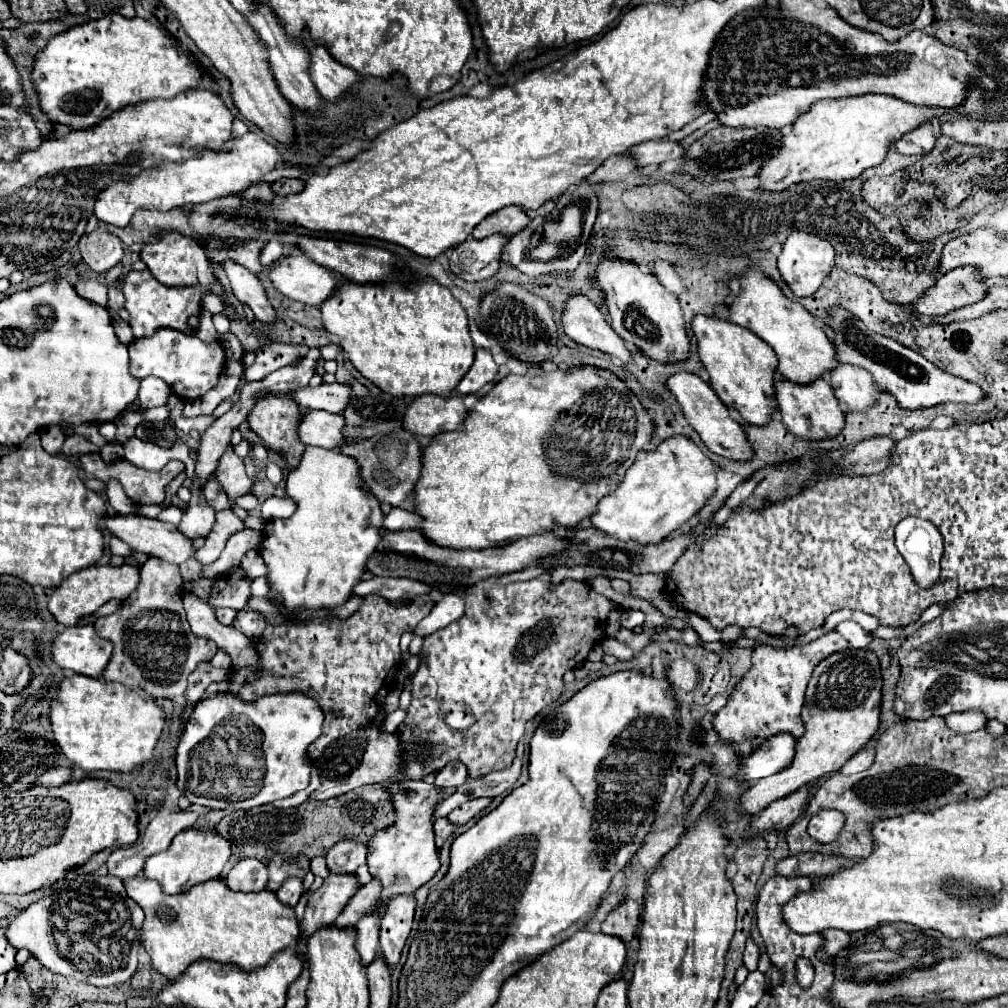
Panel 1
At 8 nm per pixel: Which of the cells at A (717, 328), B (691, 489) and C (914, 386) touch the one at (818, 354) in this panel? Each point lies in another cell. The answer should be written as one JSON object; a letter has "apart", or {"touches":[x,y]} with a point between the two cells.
{"A":{"touches":[762,340]},"B":"apart","C":{"touches":[835,353]}}

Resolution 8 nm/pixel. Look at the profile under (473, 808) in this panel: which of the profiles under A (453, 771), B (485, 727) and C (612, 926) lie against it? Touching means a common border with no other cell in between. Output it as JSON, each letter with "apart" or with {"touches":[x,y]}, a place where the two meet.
{"A":"apart","B":"apart","C":"apart"}

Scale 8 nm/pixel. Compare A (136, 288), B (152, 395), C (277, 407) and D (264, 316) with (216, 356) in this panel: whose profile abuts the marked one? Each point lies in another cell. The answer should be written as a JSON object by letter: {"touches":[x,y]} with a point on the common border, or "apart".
{"A":{"touches":[163,328]},"B":{"touches":[158,378]},"C":"apart","D":"apart"}

